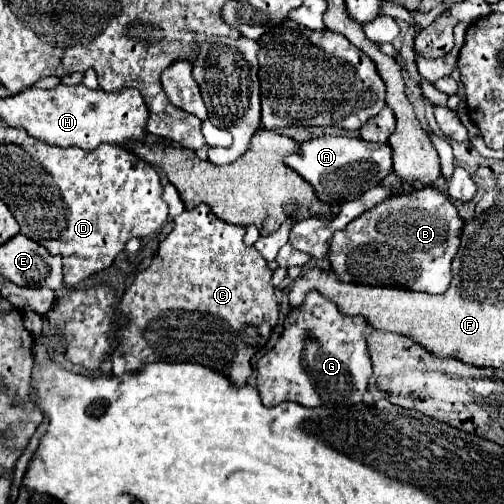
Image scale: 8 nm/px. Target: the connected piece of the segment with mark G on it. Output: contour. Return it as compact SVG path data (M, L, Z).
M316 291L308 293L306 303L300 309L292 309L284 321L284 331L274 349L258 361L258 393L266 407L274 407L284 401L296 401L304 407L340 407L362 403L368 379L372 375L372 363L368 357L366 335L368 323L364 317L344 317L332 301L320 297Z

